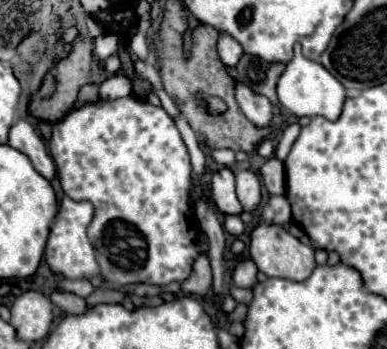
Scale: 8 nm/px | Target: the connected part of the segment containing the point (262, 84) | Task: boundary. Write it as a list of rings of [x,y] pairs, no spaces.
[[[243,54],[243,58],[237,64],[237,78],[249,90],[253,90],[253,94],[267,96],[275,106],[275,114],[281,114],[281,104],[277,100],[275,86],[283,70],[285,70],[285,64],[269,64],[251,54]]]

